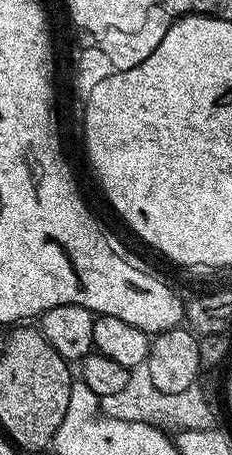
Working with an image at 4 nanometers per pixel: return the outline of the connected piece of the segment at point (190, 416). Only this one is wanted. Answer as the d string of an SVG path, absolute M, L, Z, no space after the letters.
M145 363L138 368L129 369L129 381L119 394L107 394L100 397L99 408L104 415L113 420L126 420L127 422L143 422L166 426L174 424L174 429L203 430L210 427L213 421L214 405L205 396L204 387L194 386L187 390L179 390L179 394L163 394L163 390L155 387L151 382L151 370L147 370Z

